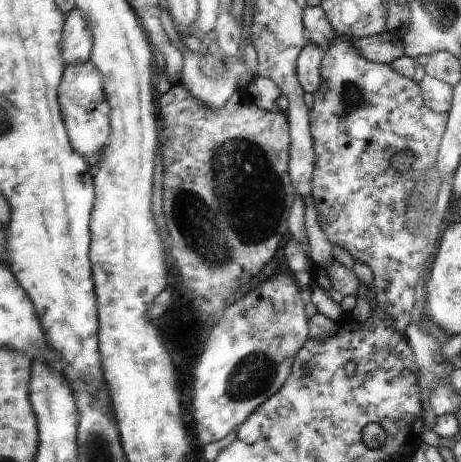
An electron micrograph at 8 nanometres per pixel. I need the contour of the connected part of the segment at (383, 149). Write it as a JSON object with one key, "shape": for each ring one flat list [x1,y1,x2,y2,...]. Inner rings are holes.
{"shape":[[337,37,334,42,329,46,328,51,324,52,324,58,320,68,321,84,319,88,313,92,313,98,315,102,313,108,310,109,310,130,314,141,314,150,316,153,315,167,313,172,313,179,311,180,311,194,313,201,315,202,315,209,318,216,321,216,322,220,319,220,319,226,331,245,347,250,353,259,361,264,369,266,373,276,373,294,377,300,377,305,387,314,387,318,391,320,391,324,394,324,397,332,403,333,403,330,407,328,409,320,411,320,411,310,415,307,415,284,421,276,421,270,423,270,423,264,425,260,431,260,431,248,428,243,430,239,430,223,431,216,433,214,433,208,436,205,438,190,426,190,424,183,430,180,429,170,435,163,435,158,438,156,438,149,441,147,442,136,445,134,445,116,434,112,429,106,425,104,422,98,422,93,419,92,419,85,409,78,403,78,401,74,394,72,389,65,383,63,372,63,366,60,361,53,353,46,353,41,347,37],[403,150,411,150,417,156,416,167,417,170,407,172,407,174,401,174,393,169,393,159,396,155],[418,206,422,209,422,218,418,220,411,220,410,215,412,211,417,211]]}

